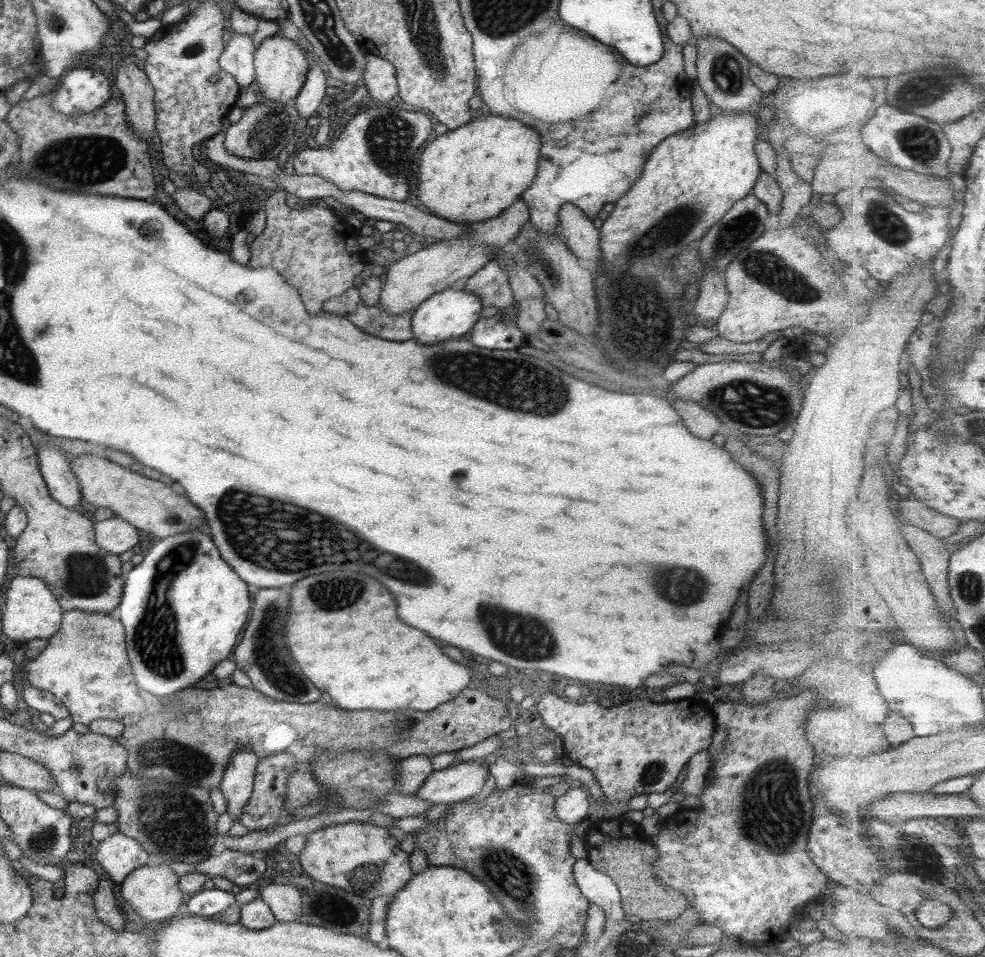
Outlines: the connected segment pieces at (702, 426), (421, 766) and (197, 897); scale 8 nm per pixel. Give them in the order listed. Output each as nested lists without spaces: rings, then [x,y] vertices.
[[[672,398],[671,405],[683,424],[689,428],[689,432],[699,438],[710,440],[713,434],[723,430],[716,414],[709,412],[709,409],[703,408],[699,403]]]
[[[411,756],[398,761],[398,781],[394,784],[395,792],[414,794],[421,785],[431,776],[431,759],[427,756]]]
[[[213,887],[212,889],[199,890],[185,904],[187,913],[200,917],[212,917],[220,910],[236,903],[231,891],[224,891]]]

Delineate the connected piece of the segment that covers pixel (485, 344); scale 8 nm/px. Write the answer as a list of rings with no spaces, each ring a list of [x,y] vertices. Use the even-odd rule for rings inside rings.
[[[500,314],[479,319],[465,338],[473,346],[487,350],[516,350],[525,343],[525,336],[517,326],[505,326]]]

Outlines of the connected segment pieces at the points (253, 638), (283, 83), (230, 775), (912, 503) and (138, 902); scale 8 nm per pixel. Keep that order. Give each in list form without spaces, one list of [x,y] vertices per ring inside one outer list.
[[[258,589],[255,596],[250,598],[248,619],[241,641],[233,648],[233,661],[251,681],[252,689],[279,702],[291,704],[311,704],[320,699],[321,692],[307,682],[299,665],[292,659],[286,647],[283,636],[284,624],[289,610],[289,592],[283,590]]]
[[[274,34],[264,38],[254,50],[253,55],[254,79],[261,96],[273,104],[289,108],[305,80],[311,63],[303,55],[304,53],[298,44],[283,35]]]
[[[239,748],[227,761],[223,776],[218,787],[221,789],[227,803],[226,813],[236,822],[252,791],[256,762],[255,754]]]
[[[915,496],[903,499],[901,506],[897,506],[897,510],[898,514],[909,523],[939,538],[947,539],[959,532],[960,520],[928,507]]]
[[[169,863],[156,866],[143,865],[132,870],[120,884],[120,894],[127,904],[146,921],[161,922],[181,914],[182,890],[178,887],[180,876],[173,873]]]

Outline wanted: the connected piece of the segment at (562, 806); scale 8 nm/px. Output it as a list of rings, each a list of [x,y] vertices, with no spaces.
[[[571,782],[563,795],[554,798],[553,809],[559,823],[573,825],[585,820],[592,808],[588,803],[588,794],[579,788],[579,784]]]

